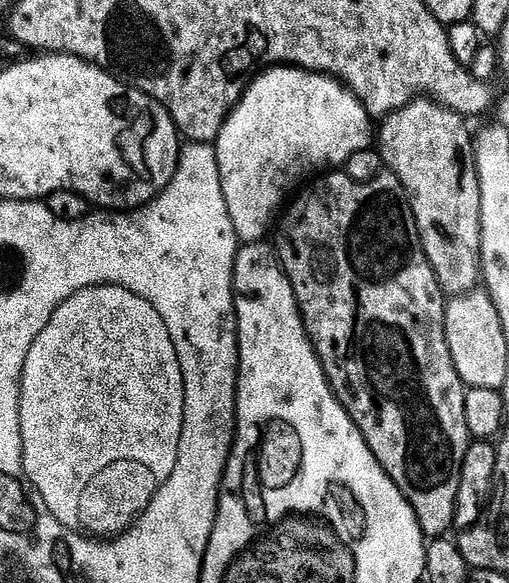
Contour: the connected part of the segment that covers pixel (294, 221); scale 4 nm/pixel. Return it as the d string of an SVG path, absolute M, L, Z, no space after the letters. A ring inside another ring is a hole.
M323 178L317 179L311 187L301 191L291 201L287 211L283 213L282 223L279 225L279 228L281 227L280 253L278 253L280 267L290 278L290 286L296 292L296 301L300 303L300 313L308 328L308 336L312 339L312 344L316 347L316 353L322 362L324 372L332 384L332 393L340 399L340 405L348 411L350 418L358 426L358 430L363 434L364 441L370 446L374 458L384 467L386 474L412 503L412 508L416 511L416 516L424 528L425 537L447 537L448 531L456 524L464 460L467 458L468 449L474 443L474 437L466 422L466 385L458 374L448 346L446 293L440 287L440 283L436 281L436 272L432 269L432 263L424 249L424 239L420 233L418 218L414 214L412 197L409 196L407 188L402 187L398 190L384 188L380 192L376 192L372 198L368 198L366 202L362 202L358 206L352 222L348 224L346 238L344 238L344 204L334 204L336 198L330 198L332 194L326 188L328 188L328 183ZM320 227L324 227L328 231L325 236L320 233ZM344 254L346 254L348 266L344 264Z

